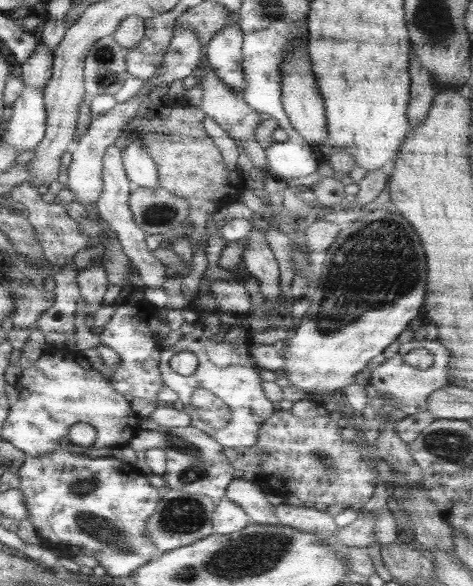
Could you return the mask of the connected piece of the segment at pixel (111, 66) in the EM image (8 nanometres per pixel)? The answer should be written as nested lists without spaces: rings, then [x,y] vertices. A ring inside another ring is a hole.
[[[110,35],[99,39],[89,49],[85,59],[85,99],[106,93],[114,96],[129,78],[125,66],[125,50]]]

